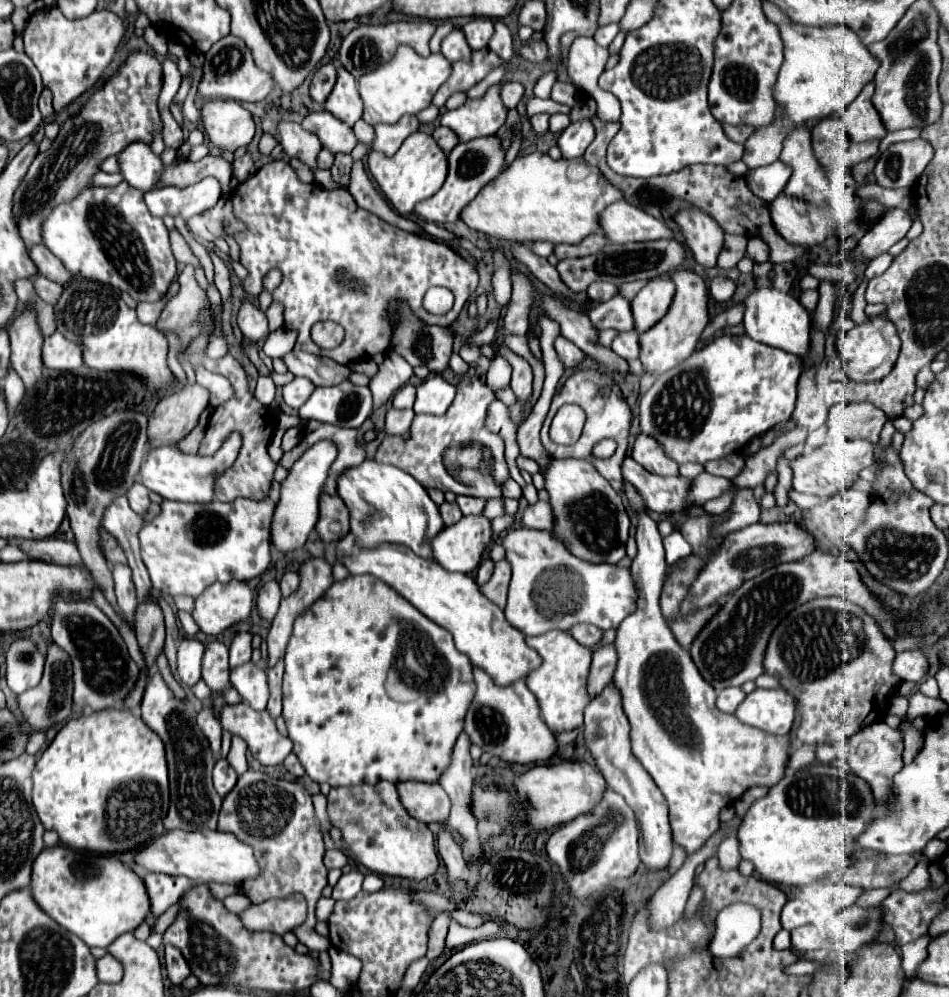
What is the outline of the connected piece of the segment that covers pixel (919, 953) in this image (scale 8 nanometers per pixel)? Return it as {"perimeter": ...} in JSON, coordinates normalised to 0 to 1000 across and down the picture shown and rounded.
{"perimeter":[[[979,938],[969,940],[965,944],[959,945],[950,949],[950,972],[955,979],[959,979],[959,983],[966,981],[966,971],[977,960],[977,950],[980,945]]]}

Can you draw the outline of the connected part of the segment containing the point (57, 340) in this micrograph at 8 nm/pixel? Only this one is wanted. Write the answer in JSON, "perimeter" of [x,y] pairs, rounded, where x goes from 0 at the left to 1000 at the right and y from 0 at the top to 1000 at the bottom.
{"perimeter":[[[59,332],[46,340],[44,362],[51,370],[78,372],[86,368],[86,350],[80,344],[67,340],[65,334]]]}

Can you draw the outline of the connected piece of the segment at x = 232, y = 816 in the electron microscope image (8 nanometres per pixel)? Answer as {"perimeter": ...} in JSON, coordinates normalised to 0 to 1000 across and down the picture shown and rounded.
{"perimeter":[[[261,771],[251,779],[249,789],[236,799],[234,813],[230,821],[232,834],[242,834],[261,848],[266,848],[270,862],[276,868],[276,878],[272,882],[259,884],[257,892],[266,906],[276,906],[287,900],[306,900],[310,896],[320,898],[325,906],[325,920],[308,936],[320,946],[327,954],[344,954],[348,950],[346,942],[339,942],[333,934],[331,912],[344,890],[344,870],[339,866],[341,846],[339,836],[331,823],[329,797],[316,787],[301,781],[289,781],[280,775]]]}

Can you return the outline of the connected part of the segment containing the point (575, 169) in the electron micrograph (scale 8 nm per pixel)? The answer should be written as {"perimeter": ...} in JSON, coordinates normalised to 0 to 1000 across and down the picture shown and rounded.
{"perimeter":[[[563,151],[546,157],[521,184],[514,184],[502,200],[485,214],[485,220],[514,238],[533,242],[580,242],[584,246],[607,246],[615,238],[632,232],[632,216],[647,202],[655,200],[653,190],[647,190],[636,176],[613,157],[580,159],[575,153]]]}

